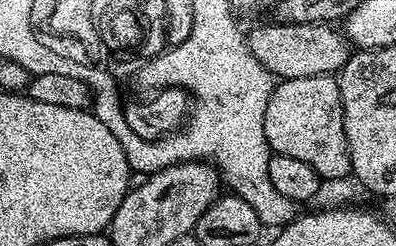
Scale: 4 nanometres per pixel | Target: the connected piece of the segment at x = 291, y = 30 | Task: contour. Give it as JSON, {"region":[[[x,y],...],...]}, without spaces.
{"region":[[[271,22],[266,27],[256,27],[252,32],[249,30],[246,40],[254,61],[258,61],[258,65],[262,65],[262,69],[269,71],[277,80],[332,75],[339,73],[346,65],[350,44],[335,26],[323,23]]]}

